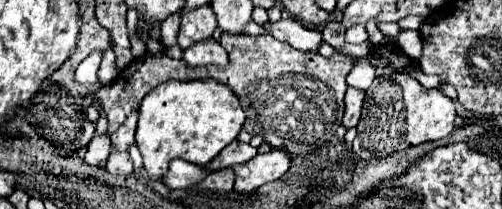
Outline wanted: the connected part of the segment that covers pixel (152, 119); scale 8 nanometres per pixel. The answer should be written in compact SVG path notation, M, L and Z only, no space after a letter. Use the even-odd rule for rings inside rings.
M169 80L155 86L139 104L137 146L149 176L163 178L173 158L195 164L209 164L227 144L231 144L245 122L239 98L229 86L215 80Z

